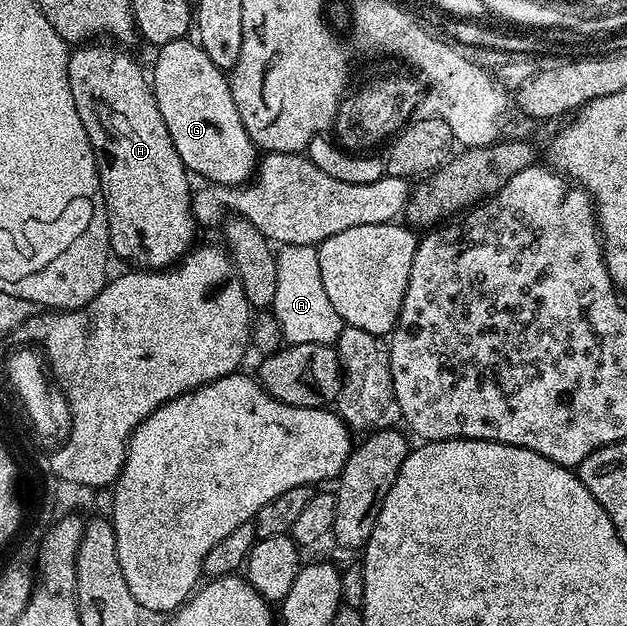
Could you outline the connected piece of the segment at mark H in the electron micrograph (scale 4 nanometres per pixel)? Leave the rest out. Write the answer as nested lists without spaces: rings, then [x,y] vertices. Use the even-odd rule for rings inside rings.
[[[86,42],[81,46],[75,47],[70,53],[70,61],[68,62],[68,82],[72,86],[72,98],[76,102],[76,114],[80,114],[80,122],[84,122],[84,130],[88,130],[88,138],[92,142],[94,147],[94,157],[98,163],[98,177],[100,178],[100,186],[102,187],[102,193],[104,194],[104,202],[106,203],[106,213],[108,214],[108,226],[110,227],[110,251],[115,257],[118,256],[122,260],[127,260],[127,265],[133,266],[138,270],[165,270],[178,263],[187,252],[191,251],[195,247],[196,241],[194,241],[194,231],[196,231],[196,225],[194,223],[194,215],[190,209],[190,201],[192,199],[192,187],[190,188],[190,180],[192,181],[191,173],[187,172],[184,162],[180,158],[180,154],[176,154],[176,146],[172,146],[172,134],[168,134],[168,126],[164,126],[164,118],[160,118],[160,106],[156,106],[156,98],[154,97],[154,90],[151,81],[142,73],[142,68],[125,52],[125,47],[119,46],[114,42],[106,42],[110,44],[94,44],[98,42]]]

